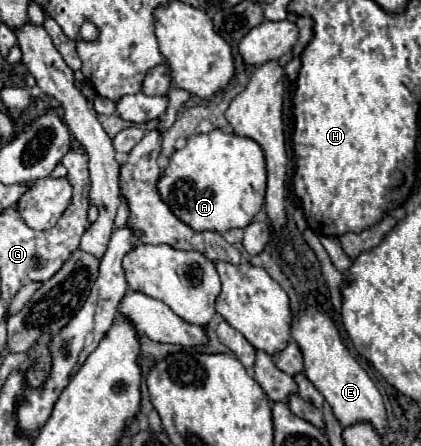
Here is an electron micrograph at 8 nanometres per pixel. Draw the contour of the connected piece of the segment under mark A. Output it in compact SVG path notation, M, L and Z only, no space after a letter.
M221 129L189 137L183 149L173 151L169 165L157 181L157 191L175 217L193 231L217 233L247 227L263 207L265 187L267 173L261 147L253 139L227 135Z

